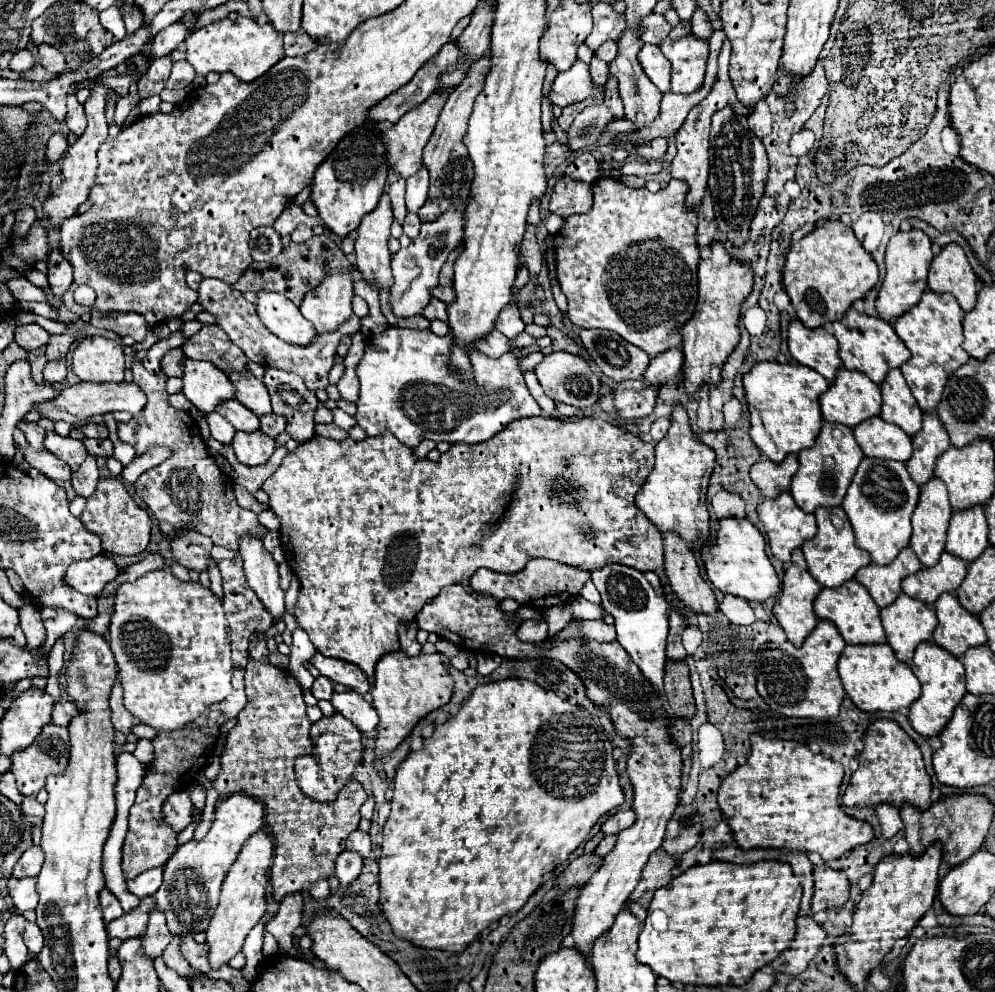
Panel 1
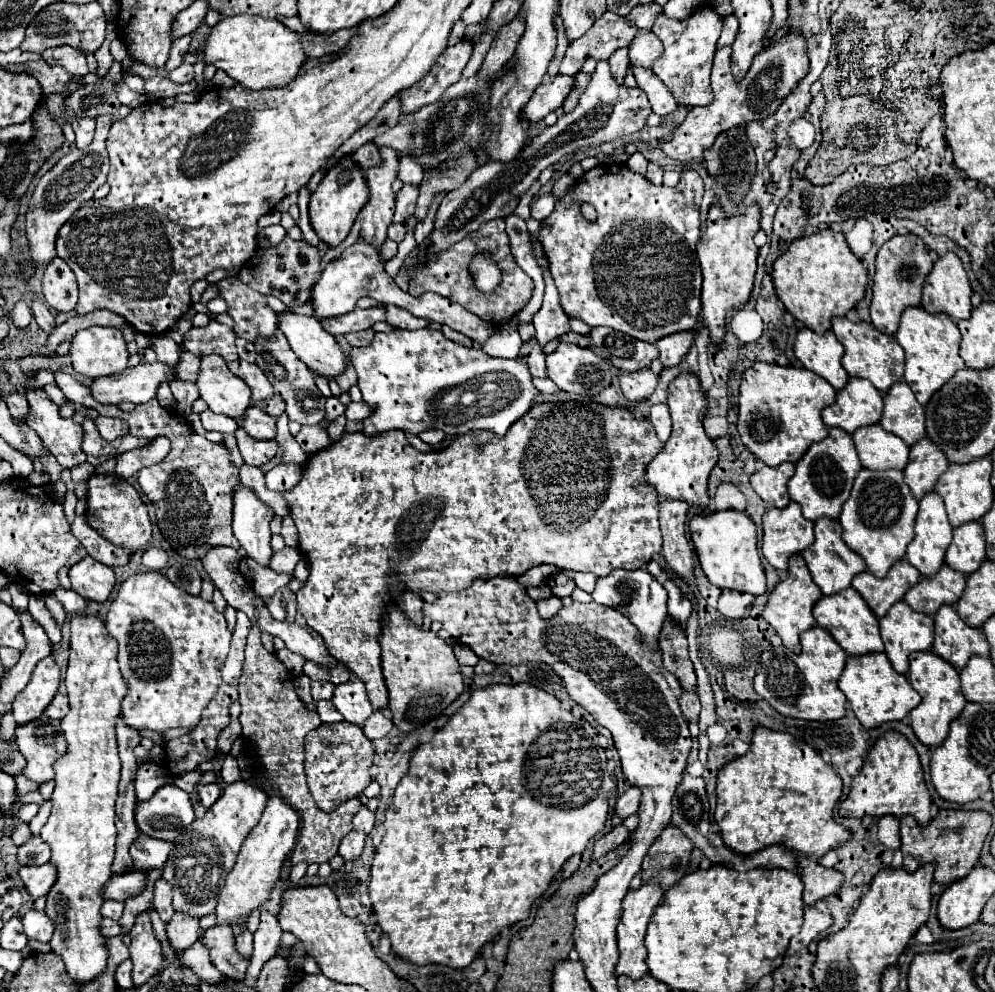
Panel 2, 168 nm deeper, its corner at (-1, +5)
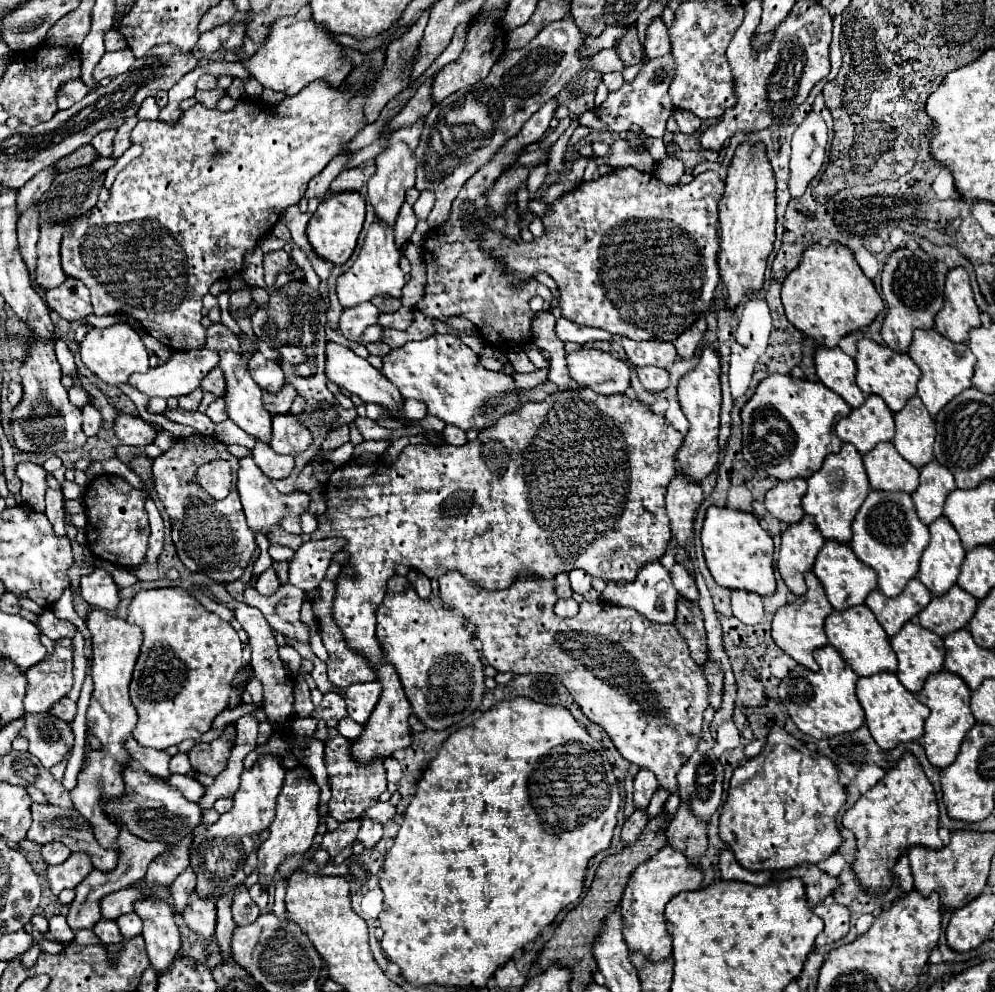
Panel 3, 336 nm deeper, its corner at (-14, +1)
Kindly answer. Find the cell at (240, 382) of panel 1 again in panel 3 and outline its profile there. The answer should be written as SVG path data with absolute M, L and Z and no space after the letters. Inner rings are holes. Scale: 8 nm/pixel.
M259 351L249 361L249 373L255 379L255 383L265 391L279 391L285 383L279 363L265 359Z

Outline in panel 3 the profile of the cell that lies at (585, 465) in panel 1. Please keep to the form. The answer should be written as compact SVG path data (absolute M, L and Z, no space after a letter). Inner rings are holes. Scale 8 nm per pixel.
M581 389L581 393L555 393L549 395L543 401L537 403L525 403L521 405L517 411L507 413L505 417L501 417L495 425L483 429L479 433L479 437L475 441L467 441L463 447L451 447L447 443L433 447L433 445L407 445L399 459L393 465L385 465L385 463L365 463L365 465L357 465L357 463L347 463L339 469L335 469L331 473L331 479L327 483L325 489L325 501L327 501L327 511L325 515L319 517L319 527L315 533L311 533L311 539L325 539L325 537L343 537L347 539L347 545L343 551L347 551L351 555L349 565L355 569L353 577L345 577L341 575L337 581L337 595L333 601L333 617L339 625L339 629L343 631L347 645L351 645L351 649L359 651L365 655L365 659L377 669L379 675L379 683L383 685L383 693L379 699L379 705L375 707L375 711L371 713L367 725L363 727L361 735L351 743L351 757L355 757L357 763L365 763L369 765L375 759L387 759L393 757L395 751L399 749L407 749L413 743L411 737L411 727L409 727L409 715L411 715L411 705L405 697L405 691L401 687L401 681L393 669L393 665L389 665L383 659L383 651L379 647L379 641L375 637L375 611L379 607L379 603L385 597L385 589L387 589L387 579L393 577L393 567L395 565L407 565L413 569L419 569L421 573L425 573L429 579L439 579L443 577L447 571L461 571L463 577L479 583L485 589L505 589L509 587L517 575L523 573L535 573L539 577L555 577L557 573L563 571L573 571L573 569L583 569L593 577L601 577L605 581L633 581L637 577L637 571L651 561L657 561L671 539L671 527L669 527L669 517L665 511L665 489L675 473L675 453L679 451L683 443L683 435L671 427L665 417L655 415L653 411L649 411L641 401L637 399L629 399L627 395L597 395L591 389Z

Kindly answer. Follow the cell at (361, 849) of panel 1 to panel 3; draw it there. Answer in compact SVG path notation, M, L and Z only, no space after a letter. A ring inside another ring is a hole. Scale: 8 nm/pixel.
M377 801L373 807L369 807L365 811L367 817L371 817L373 821L379 821L379 823L387 823L393 815L395 815L395 807L391 803L381 803Z

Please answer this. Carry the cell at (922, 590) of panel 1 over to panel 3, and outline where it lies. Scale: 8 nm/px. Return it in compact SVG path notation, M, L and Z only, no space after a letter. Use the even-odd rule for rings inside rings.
M953 585L947 595L933 597L927 609L923 609L917 617L919 625L931 629L939 637L947 637L953 631L959 631L969 625L975 615L977 601L959 585Z

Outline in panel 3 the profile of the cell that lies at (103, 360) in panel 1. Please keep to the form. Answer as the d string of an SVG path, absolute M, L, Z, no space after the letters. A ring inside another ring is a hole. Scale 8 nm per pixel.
M115 323L107 329L91 329L79 343L79 353L89 371L93 371L101 381L109 385L127 383L133 373L143 373L149 369L149 353L141 337L127 323Z

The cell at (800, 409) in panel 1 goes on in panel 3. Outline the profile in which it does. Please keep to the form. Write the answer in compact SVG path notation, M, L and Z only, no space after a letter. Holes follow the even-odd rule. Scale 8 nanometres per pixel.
M769 375L759 383L755 395L741 409L743 459L751 467L765 471L769 477L775 477L779 481L789 481L797 477L807 479L821 467L827 455L839 453L843 443L835 435L835 425L839 419L847 417L847 413L851 413L851 407L837 393L833 393L819 381L811 383L807 379L793 379L789 375Z

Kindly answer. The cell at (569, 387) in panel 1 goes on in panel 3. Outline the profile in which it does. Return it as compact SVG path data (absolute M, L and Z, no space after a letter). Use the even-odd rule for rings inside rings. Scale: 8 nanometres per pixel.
M581 349L567 355L571 379L601 395L625 393L629 387L629 365L599 349Z

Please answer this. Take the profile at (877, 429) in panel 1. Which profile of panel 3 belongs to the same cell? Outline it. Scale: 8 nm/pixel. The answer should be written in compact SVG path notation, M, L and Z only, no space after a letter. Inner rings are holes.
M879 443L863 457L871 489L913 493L919 485L919 469L911 467L893 443Z

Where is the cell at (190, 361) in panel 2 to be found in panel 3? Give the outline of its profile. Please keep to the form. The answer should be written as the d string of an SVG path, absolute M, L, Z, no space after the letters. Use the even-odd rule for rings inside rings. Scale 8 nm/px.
M215 367L205 379L203 379L203 385L201 385L205 391L211 391L215 397L223 397L225 393L225 377L223 377L223 371L219 367Z

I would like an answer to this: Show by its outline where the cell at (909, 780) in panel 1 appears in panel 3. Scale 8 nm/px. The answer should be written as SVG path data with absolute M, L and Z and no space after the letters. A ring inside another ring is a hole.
M905 753L897 767L887 771L883 781L861 795L861 799L843 815L841 823L857 837L857 853L851 867L859 885L873 897L889 891L893 885L893 867L909 847L943 847L937 835L939 809L933 785L927 781L923 769L911 753Z

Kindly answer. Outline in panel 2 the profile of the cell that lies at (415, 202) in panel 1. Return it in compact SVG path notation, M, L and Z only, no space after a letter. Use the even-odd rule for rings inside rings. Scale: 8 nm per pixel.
M404 185L396 193L396 213L394 213L394 223L404 223L416 209L418 201L418 189L416 185Z

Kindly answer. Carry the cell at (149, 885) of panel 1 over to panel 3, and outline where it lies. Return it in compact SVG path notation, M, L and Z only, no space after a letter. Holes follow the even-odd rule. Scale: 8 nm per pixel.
M125 887L121 891L115 891L115 893L109 893L101 899L101 915L103 919L109 919L109 921L115 921L117 917L125 915L125 913L131 913L133 911L133 903L143 899L145 895L135 889L135 887Z

